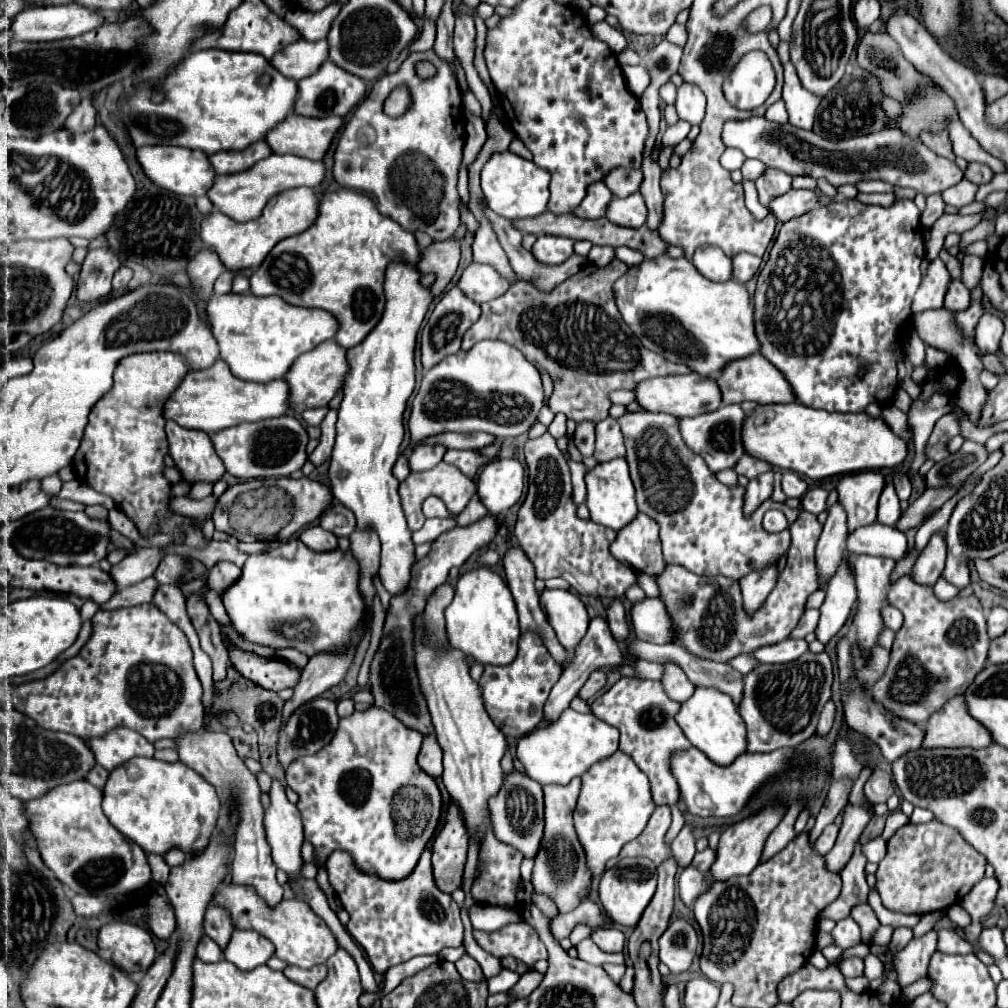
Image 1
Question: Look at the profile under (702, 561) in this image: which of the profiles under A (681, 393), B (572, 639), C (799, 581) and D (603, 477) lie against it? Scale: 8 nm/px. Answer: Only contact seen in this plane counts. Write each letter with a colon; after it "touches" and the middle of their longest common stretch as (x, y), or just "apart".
A: touches (659, 412)
B: apart
C: touches (702, 576)
D: touches (632, 483)

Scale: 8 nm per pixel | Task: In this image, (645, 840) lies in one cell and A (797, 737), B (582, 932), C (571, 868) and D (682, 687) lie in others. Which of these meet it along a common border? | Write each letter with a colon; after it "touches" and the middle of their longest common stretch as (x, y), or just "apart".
A: apart
B: apart
C: apart
D: apart

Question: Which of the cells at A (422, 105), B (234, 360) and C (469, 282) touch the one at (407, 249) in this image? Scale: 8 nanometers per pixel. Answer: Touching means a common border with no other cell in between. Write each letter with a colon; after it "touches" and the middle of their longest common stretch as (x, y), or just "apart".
A: touches (377, 207)
B: touches (301, 306)
C: apart

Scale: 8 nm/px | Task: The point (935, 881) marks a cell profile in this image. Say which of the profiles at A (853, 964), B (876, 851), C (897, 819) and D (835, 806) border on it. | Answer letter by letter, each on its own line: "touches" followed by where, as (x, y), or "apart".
A: apart
B: touches (885, 852)
C: touches (898, 829)
D: apart

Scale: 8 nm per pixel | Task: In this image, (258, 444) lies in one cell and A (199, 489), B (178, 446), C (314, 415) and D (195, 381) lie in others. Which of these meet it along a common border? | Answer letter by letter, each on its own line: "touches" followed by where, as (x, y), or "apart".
A: apart
B: touches (217, 453)
C: touches (301, 420)
D: touches (249, 422)

